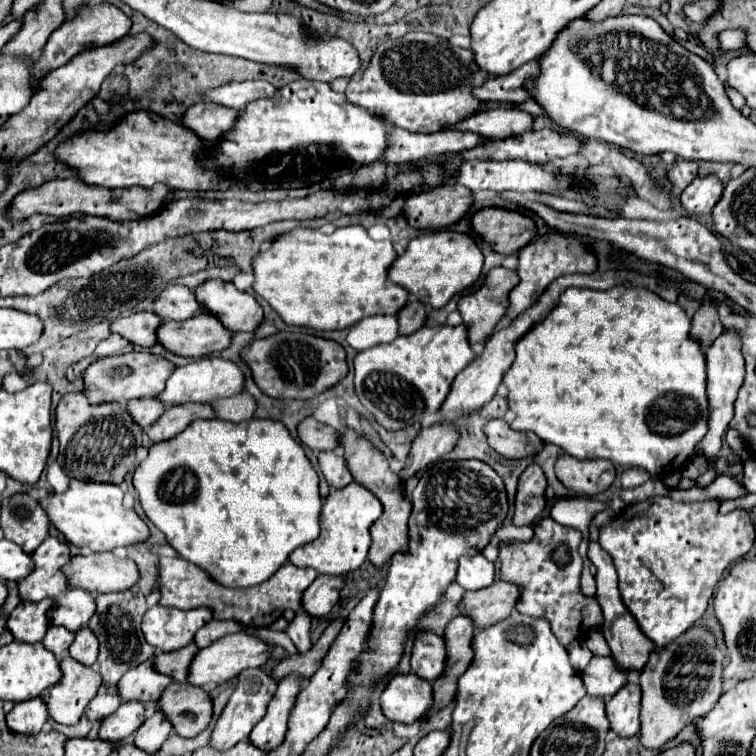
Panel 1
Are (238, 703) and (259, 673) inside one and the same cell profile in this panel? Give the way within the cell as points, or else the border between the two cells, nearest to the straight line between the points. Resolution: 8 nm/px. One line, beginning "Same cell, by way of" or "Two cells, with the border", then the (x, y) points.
Same cell, by way of (239, 693)

